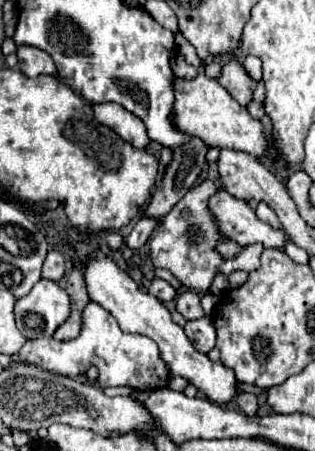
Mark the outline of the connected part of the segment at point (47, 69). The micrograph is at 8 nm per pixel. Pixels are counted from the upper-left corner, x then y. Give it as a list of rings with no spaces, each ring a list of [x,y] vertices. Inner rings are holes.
[[[21,45],[17,49],[17,57],[19,57],[19,69],[27,75],[27,77],[37,77],[37,75],[55,75],[55,63],[51,59],[49,53],[37,49],[37,47],[27,47]]]

